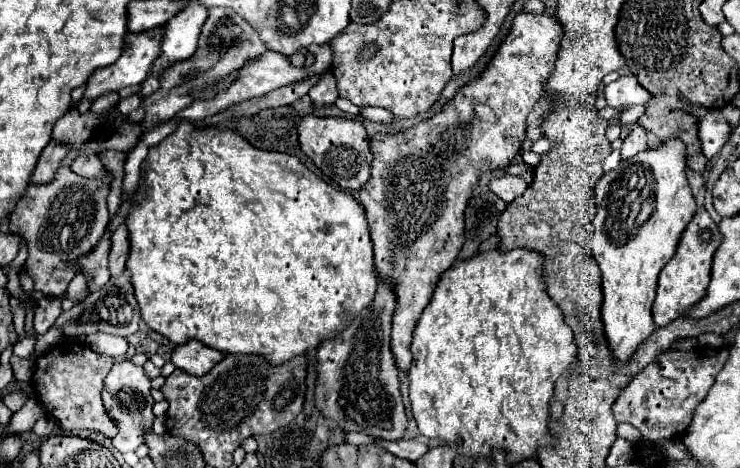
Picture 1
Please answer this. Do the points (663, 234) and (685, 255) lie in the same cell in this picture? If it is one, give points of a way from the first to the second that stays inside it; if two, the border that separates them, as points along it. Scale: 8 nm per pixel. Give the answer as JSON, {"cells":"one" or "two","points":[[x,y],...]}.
{"cells":"two","points":[[656,327],[652,316],[652,306],[656,297],[659,273],[673,258],[679,244],[679,239],[687,228],[687,223],[695,216],[697,209]]}

